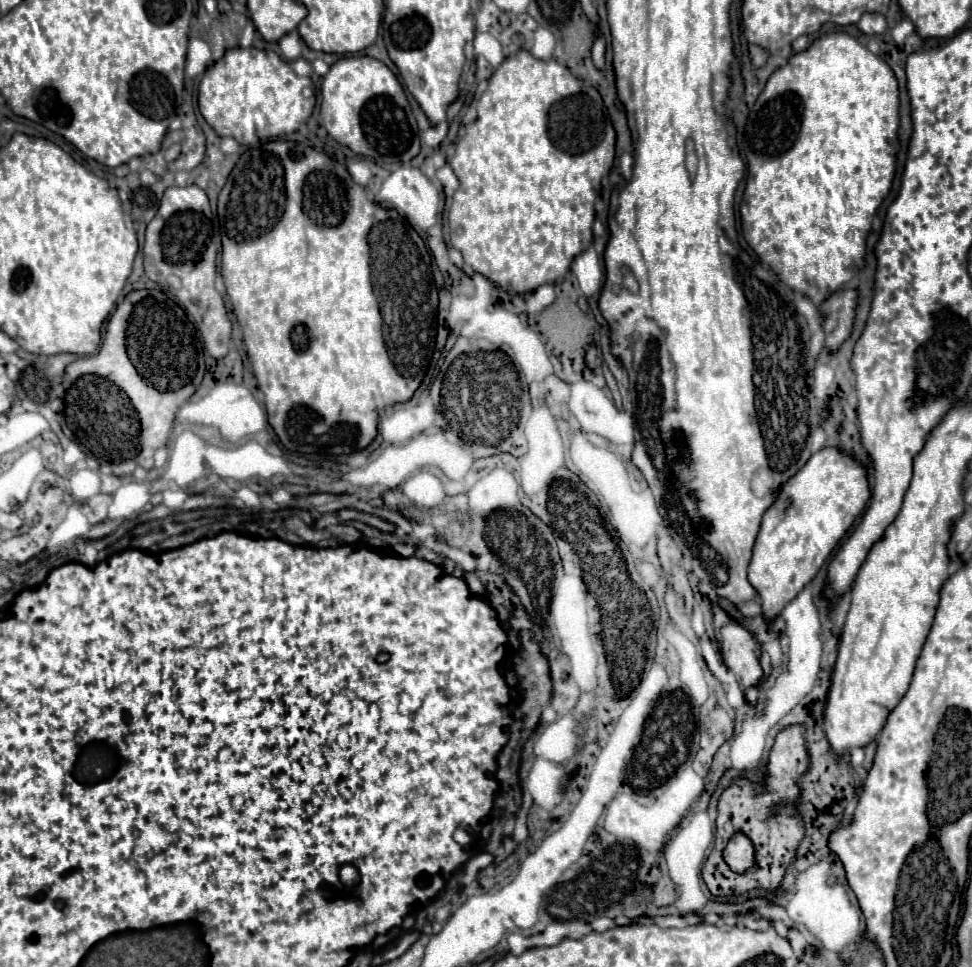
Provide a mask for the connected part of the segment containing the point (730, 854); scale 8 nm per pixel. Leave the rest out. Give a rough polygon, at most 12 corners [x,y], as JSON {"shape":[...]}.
{"shape":[[745,834],[729,840],[723,858],[739,874],[753,866],[753,846]]}

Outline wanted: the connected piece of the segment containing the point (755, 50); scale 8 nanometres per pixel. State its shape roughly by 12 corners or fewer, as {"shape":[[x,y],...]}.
{"shape":[[749,46],[751,62],[761,68],[769,52],[761,46]]}

